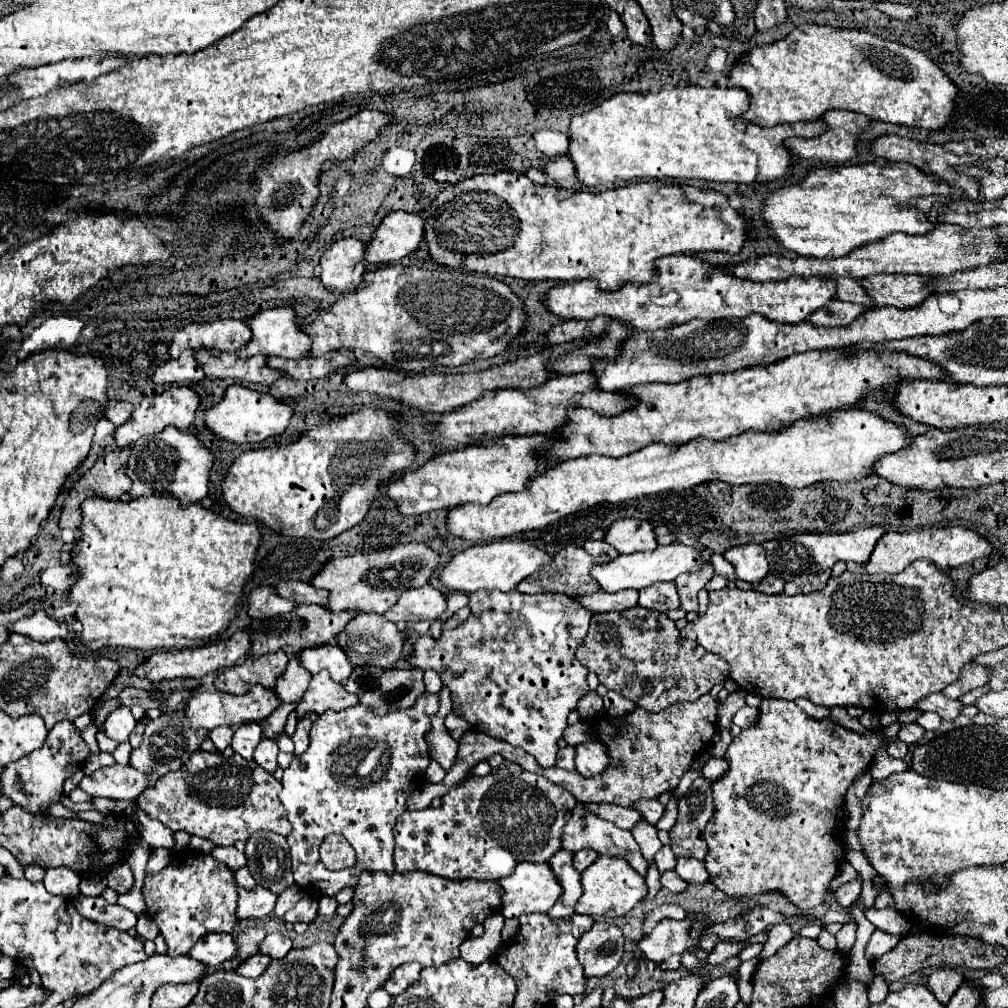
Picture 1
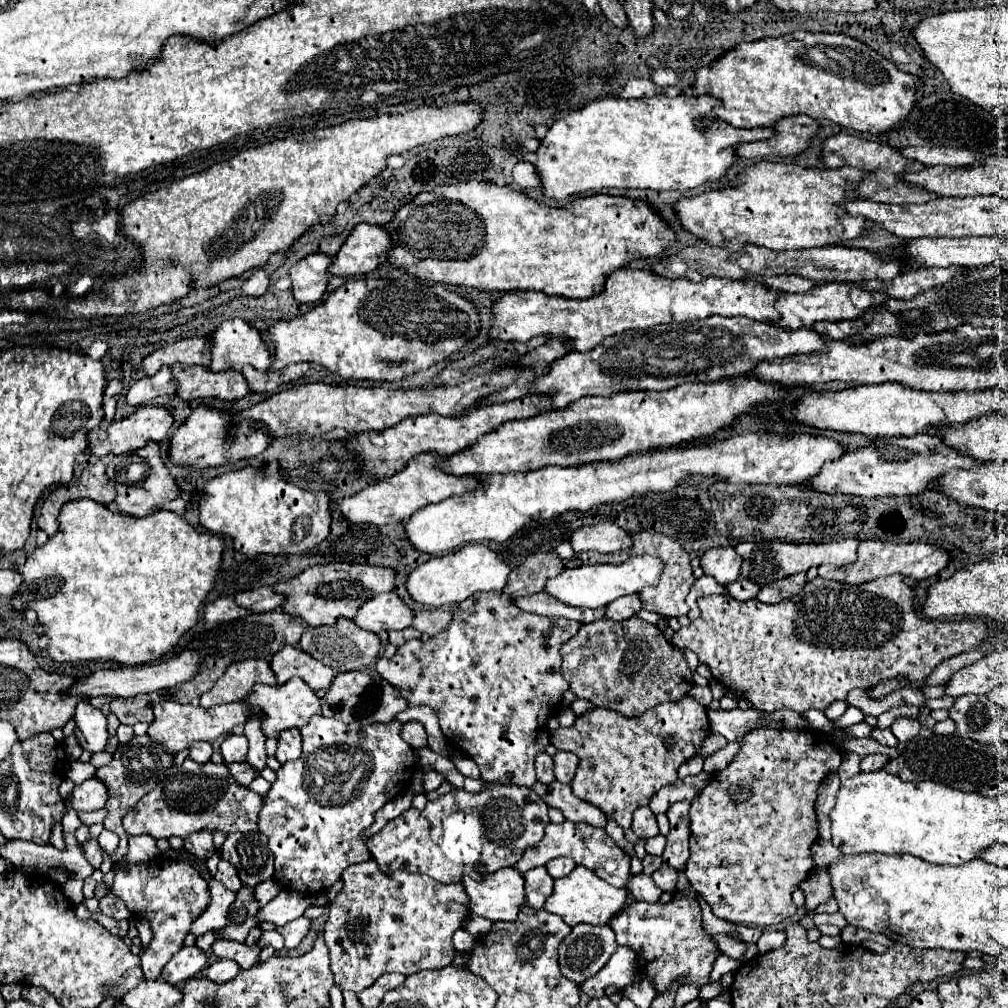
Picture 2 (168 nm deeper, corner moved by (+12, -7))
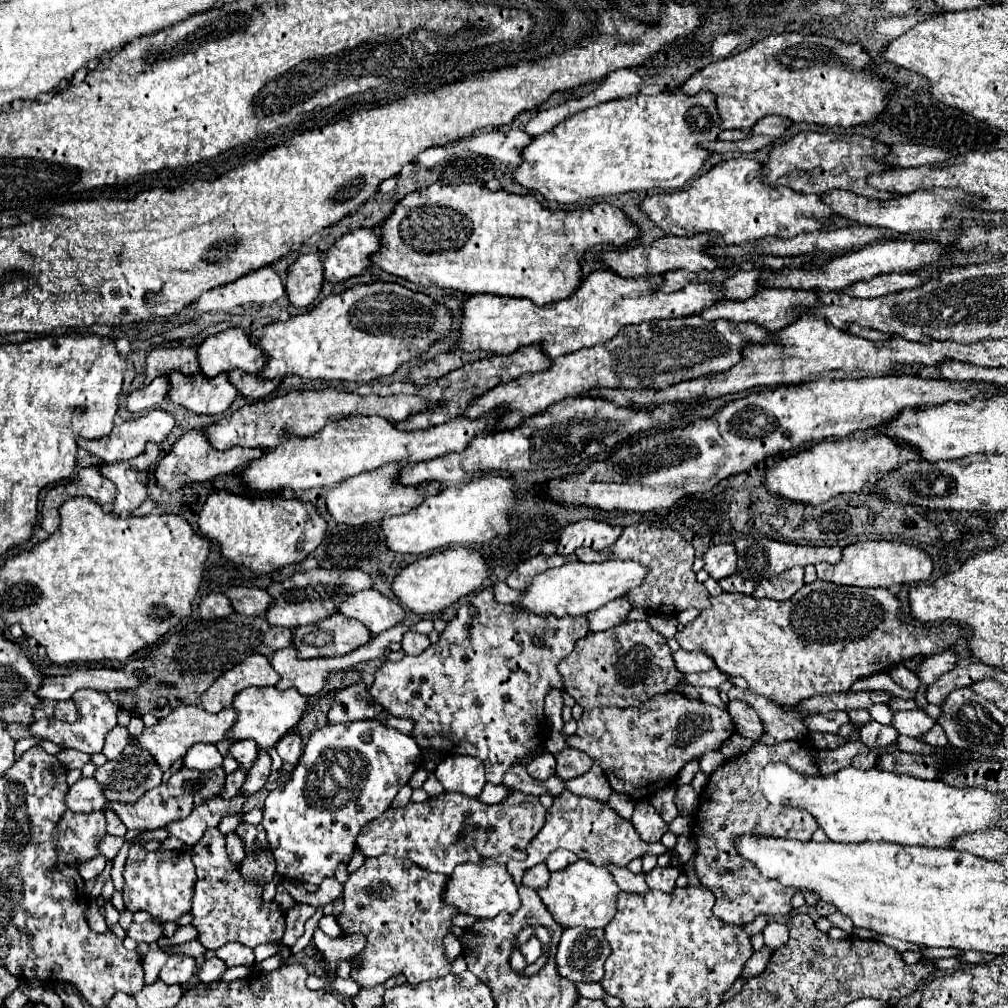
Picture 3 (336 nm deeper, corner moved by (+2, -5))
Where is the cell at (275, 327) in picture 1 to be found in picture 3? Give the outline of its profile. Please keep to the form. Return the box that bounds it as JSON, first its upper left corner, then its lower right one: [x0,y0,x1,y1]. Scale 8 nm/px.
[198,329,264,377]

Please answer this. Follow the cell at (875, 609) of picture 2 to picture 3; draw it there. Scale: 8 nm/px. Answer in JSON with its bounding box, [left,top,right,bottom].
[676,581,962,705]

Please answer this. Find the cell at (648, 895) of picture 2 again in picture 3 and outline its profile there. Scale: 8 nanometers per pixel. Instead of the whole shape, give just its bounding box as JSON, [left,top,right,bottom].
[606,865,648,893]

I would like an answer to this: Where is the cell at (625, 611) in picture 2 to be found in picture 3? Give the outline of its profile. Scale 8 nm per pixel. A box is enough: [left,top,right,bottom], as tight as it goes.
[586,599,630,633]

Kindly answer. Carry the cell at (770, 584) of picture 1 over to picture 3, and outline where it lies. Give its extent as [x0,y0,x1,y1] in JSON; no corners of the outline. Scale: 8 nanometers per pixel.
[718,575,754,595]

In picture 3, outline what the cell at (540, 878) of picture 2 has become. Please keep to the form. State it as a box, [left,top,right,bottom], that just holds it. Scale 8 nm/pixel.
[522,863,550,889]

